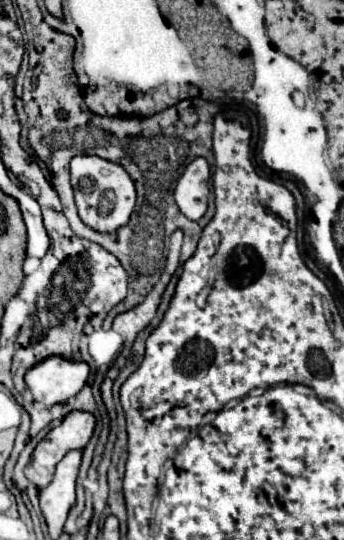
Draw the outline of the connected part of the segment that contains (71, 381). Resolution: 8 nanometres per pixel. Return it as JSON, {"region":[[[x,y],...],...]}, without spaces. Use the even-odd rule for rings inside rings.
{"region":[[[46,359],[46,363],[38,363],[26,373],[26,387],[32,391],[34,401],[50,407],[58,403],[66,403],[70,397],[74,397],[88,379],[88,365],[86,363],[70,363],[66,359]]]}

